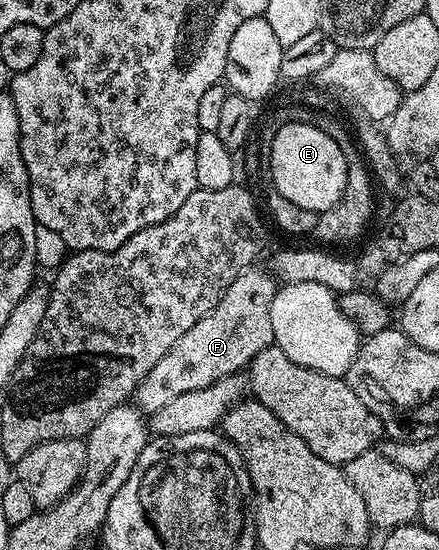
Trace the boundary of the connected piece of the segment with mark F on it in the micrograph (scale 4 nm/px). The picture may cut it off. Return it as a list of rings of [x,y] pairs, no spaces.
[[[258,267],[244,269],[236,282],[228,286],[221,302],[204,314],[204,318],[200,318],[200,322],[196,322],[196,326],[192,326],[192,330],[188,330],[156,366],[152,366],[132,397],[139,412],[153,414],[180,394],[200,390],[226,376],[241,373],[260,350],[275,343],[269,307],[280,284],[273,271],[265,268],[265,272]]]

